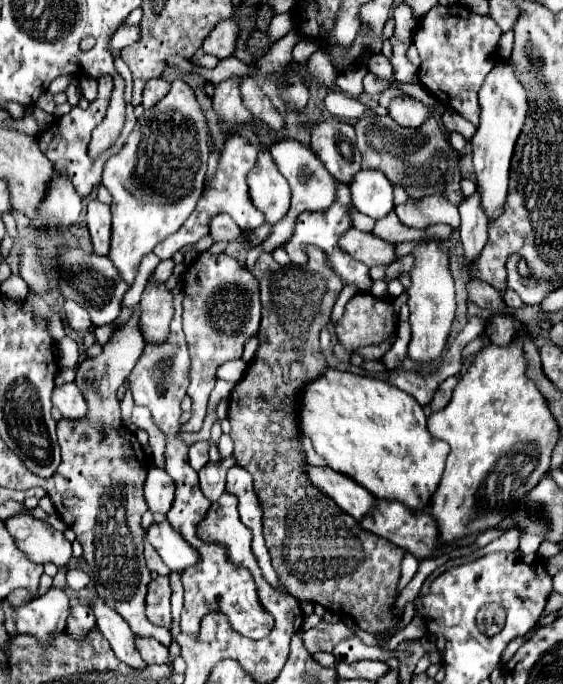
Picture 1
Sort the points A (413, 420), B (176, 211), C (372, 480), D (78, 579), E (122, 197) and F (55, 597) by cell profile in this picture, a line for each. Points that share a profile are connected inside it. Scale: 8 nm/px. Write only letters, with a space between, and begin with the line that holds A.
A C
B E
D
F

